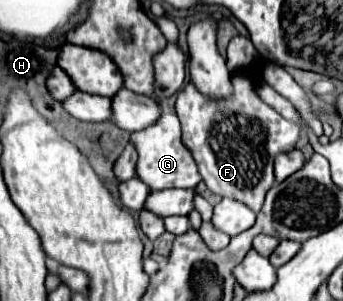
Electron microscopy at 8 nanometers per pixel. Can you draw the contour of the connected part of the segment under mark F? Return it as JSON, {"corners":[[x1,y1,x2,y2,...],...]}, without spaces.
{"corners":[[253,71,249,73,249,77,241,79,241,77,233,77,233,97,225,99,225,101,209,101,207,97,203,97,191,83,179,93,175,109,183,127,183,145,193,153,193,159,199,167,199,173,205,181,205,185,221,197,231,197,235,201,245,203,249,209,253,209,255,213,261,211,261,205,265,201,265,193,273,187,275,183,275,175,273,175,273,161,277,153,287,153,291,149,295,149,295,143,299,139,299,127,287,119,283,119,275,109,271,109,269,105,265,105,257,93,255,93,255,77]]}

